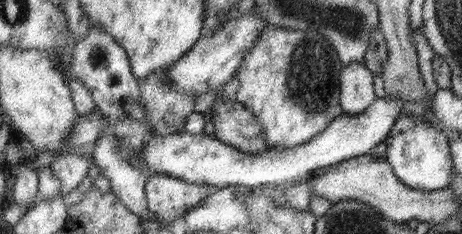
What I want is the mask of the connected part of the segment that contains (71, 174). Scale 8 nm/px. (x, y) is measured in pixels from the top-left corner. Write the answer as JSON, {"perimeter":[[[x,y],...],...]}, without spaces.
{"perimeter":[[[59,154],[49,168],[61,180],[61,196],[71,192],[81,184],[83,178],[87,177],[89,166],[94,164],[92,157],[81,157],[81,155]]]}

